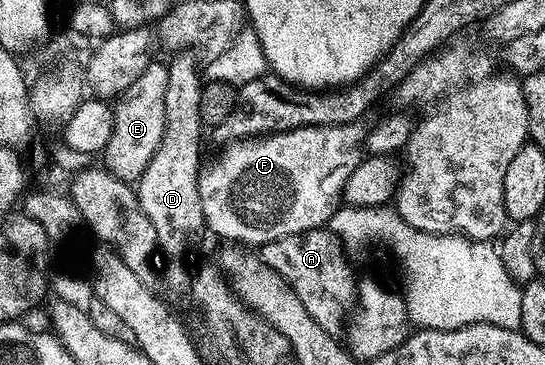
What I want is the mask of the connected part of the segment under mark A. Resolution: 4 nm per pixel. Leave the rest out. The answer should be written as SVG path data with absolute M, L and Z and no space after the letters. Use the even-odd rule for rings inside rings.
M330 226L265 242L258 245L257 251L265 266L273 266L273 270L277 270L277 274L289 282L293 294L301 298L301 306L309 310L313 322L317 322L321 330L333 337L338 337L344 331L345 313L352 307L357 294L357 276L351 273L351 264L347 261L349 256L341 238Z

